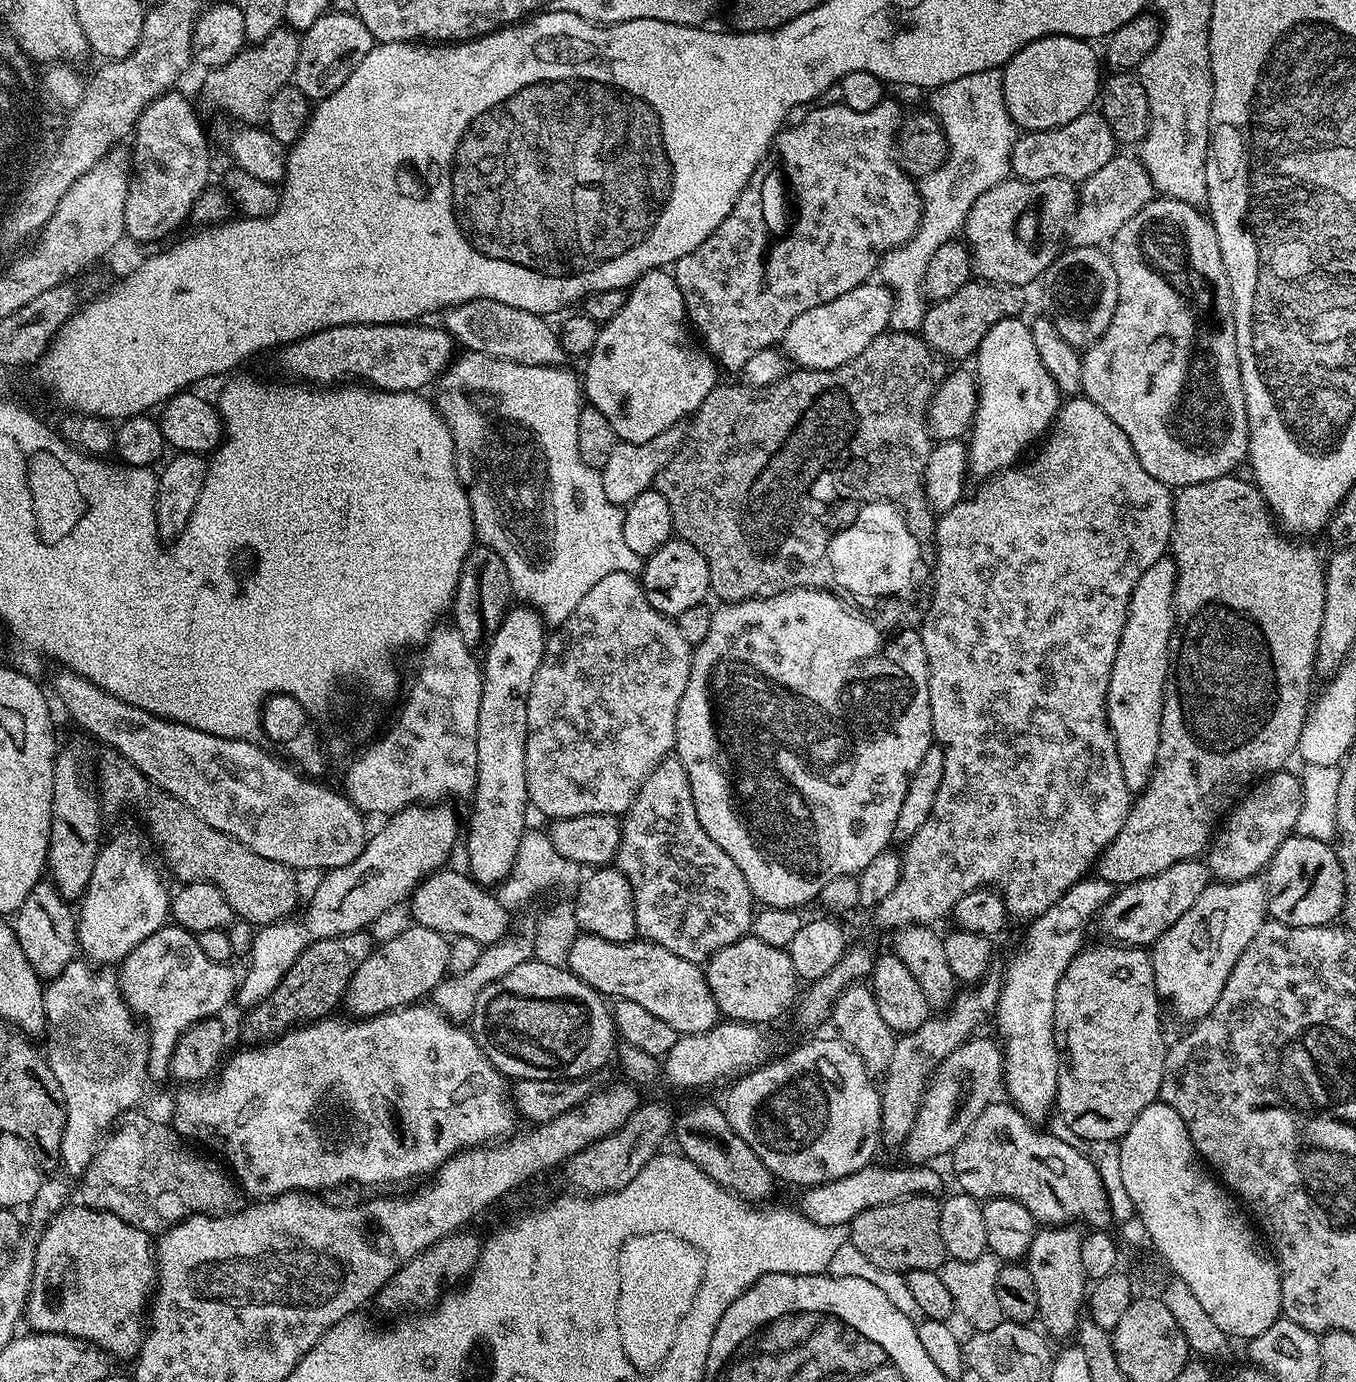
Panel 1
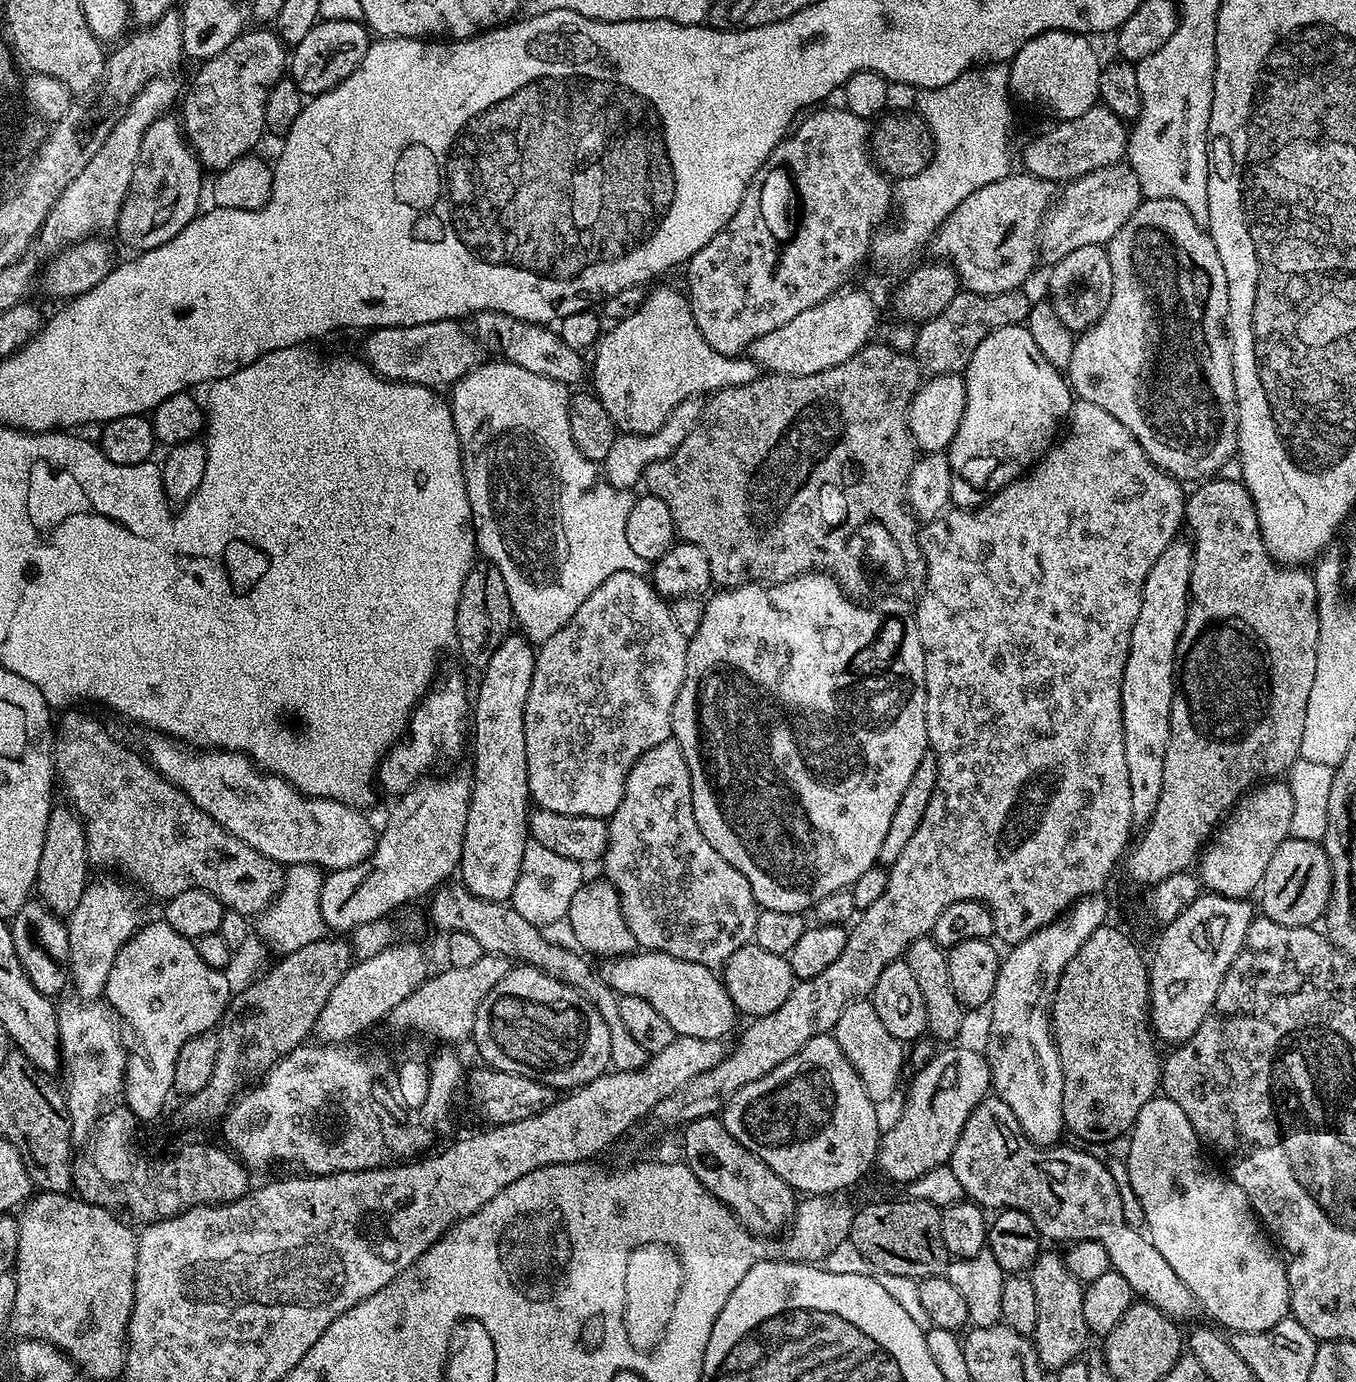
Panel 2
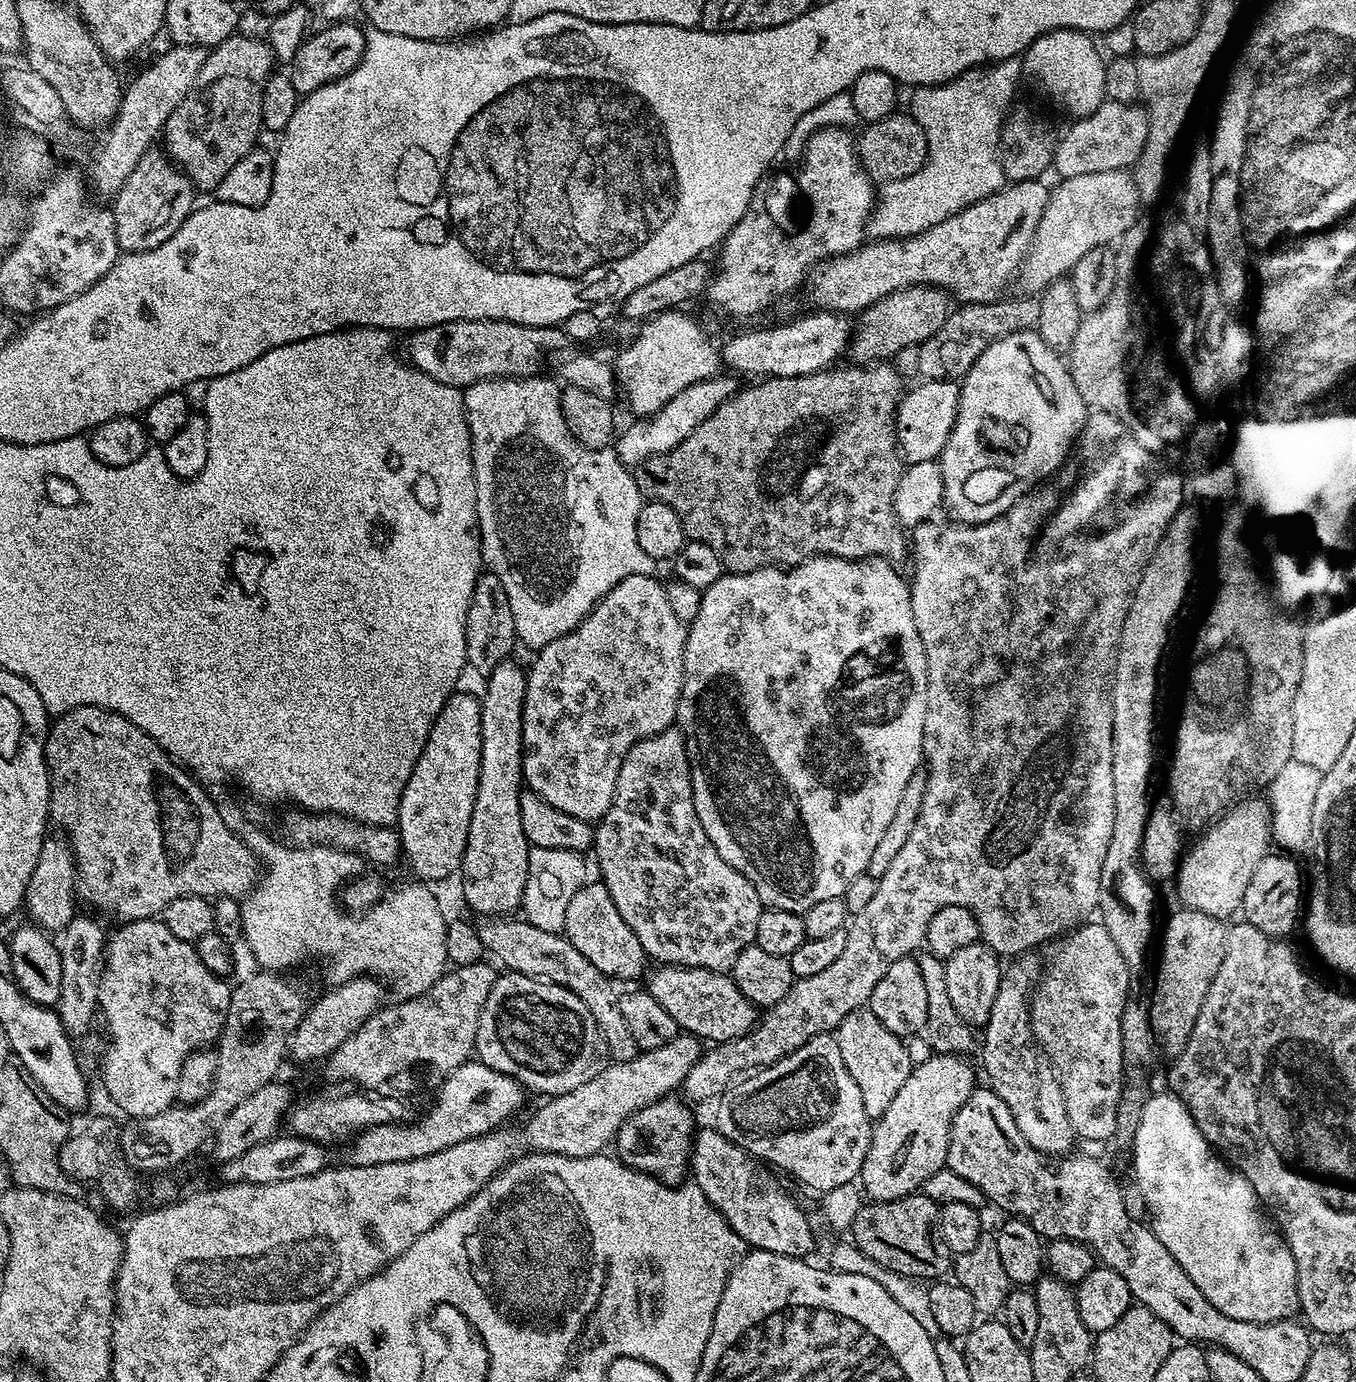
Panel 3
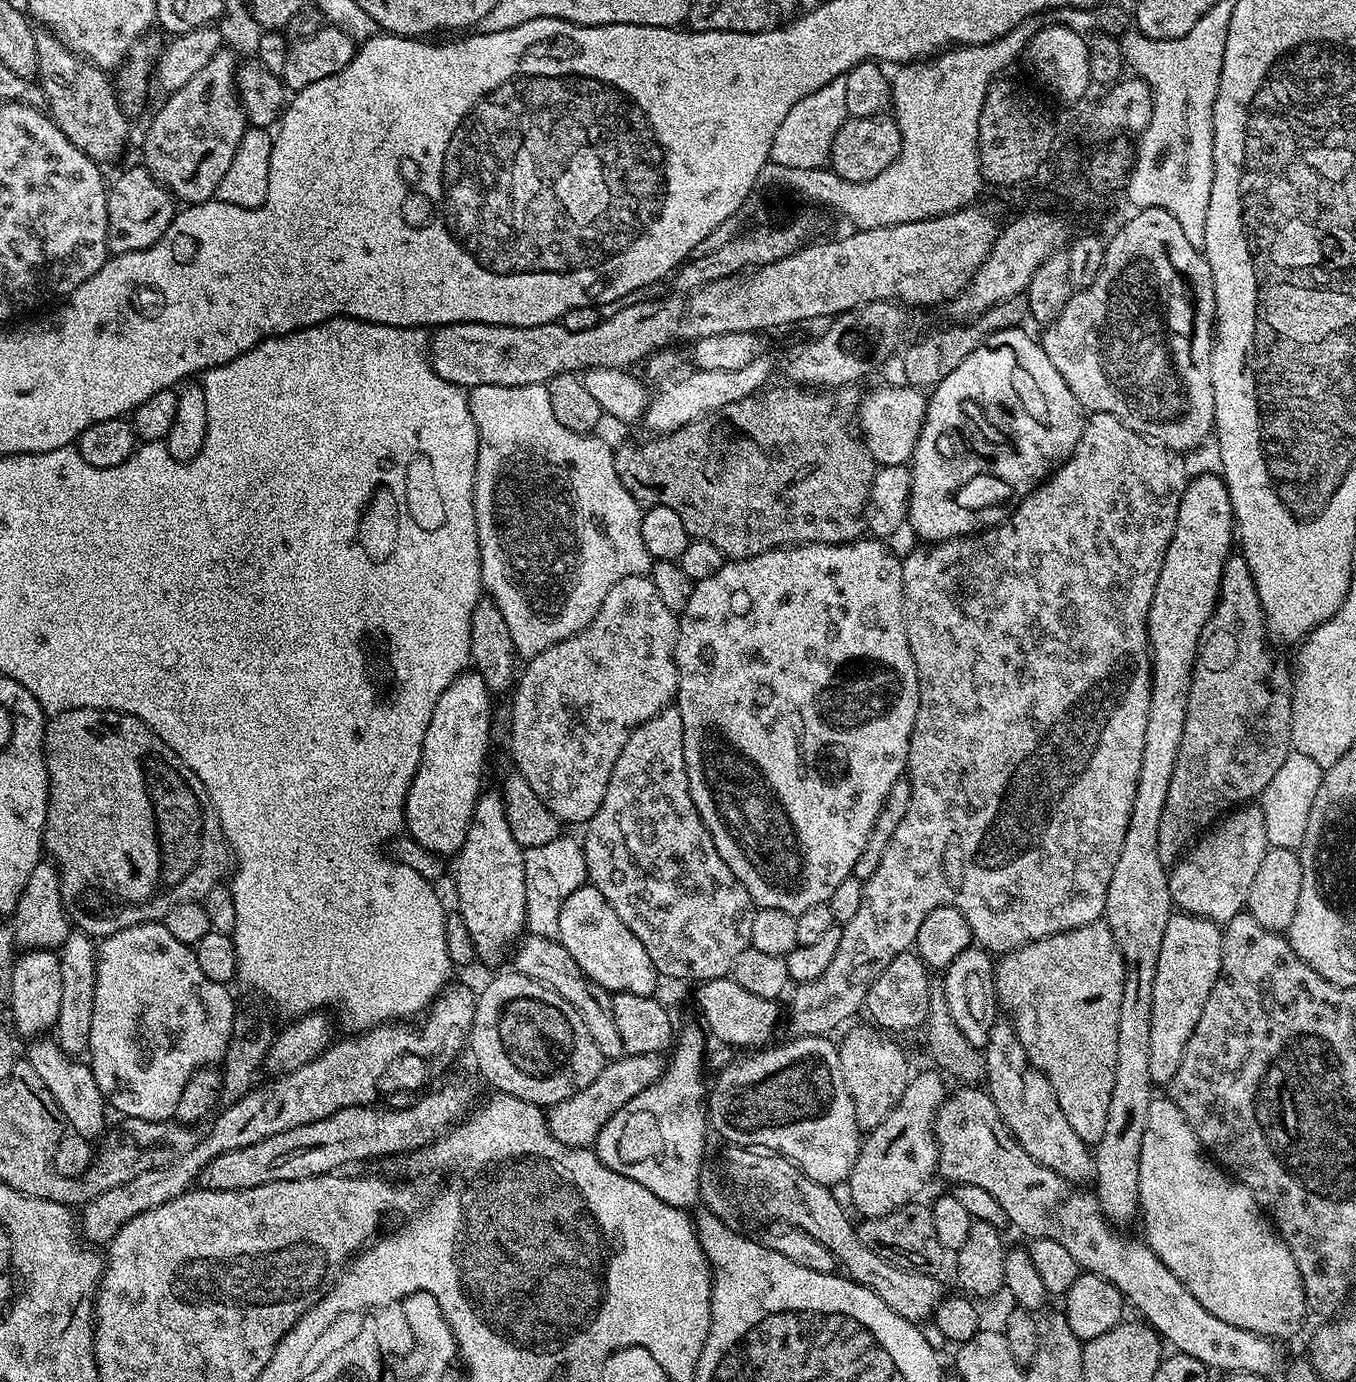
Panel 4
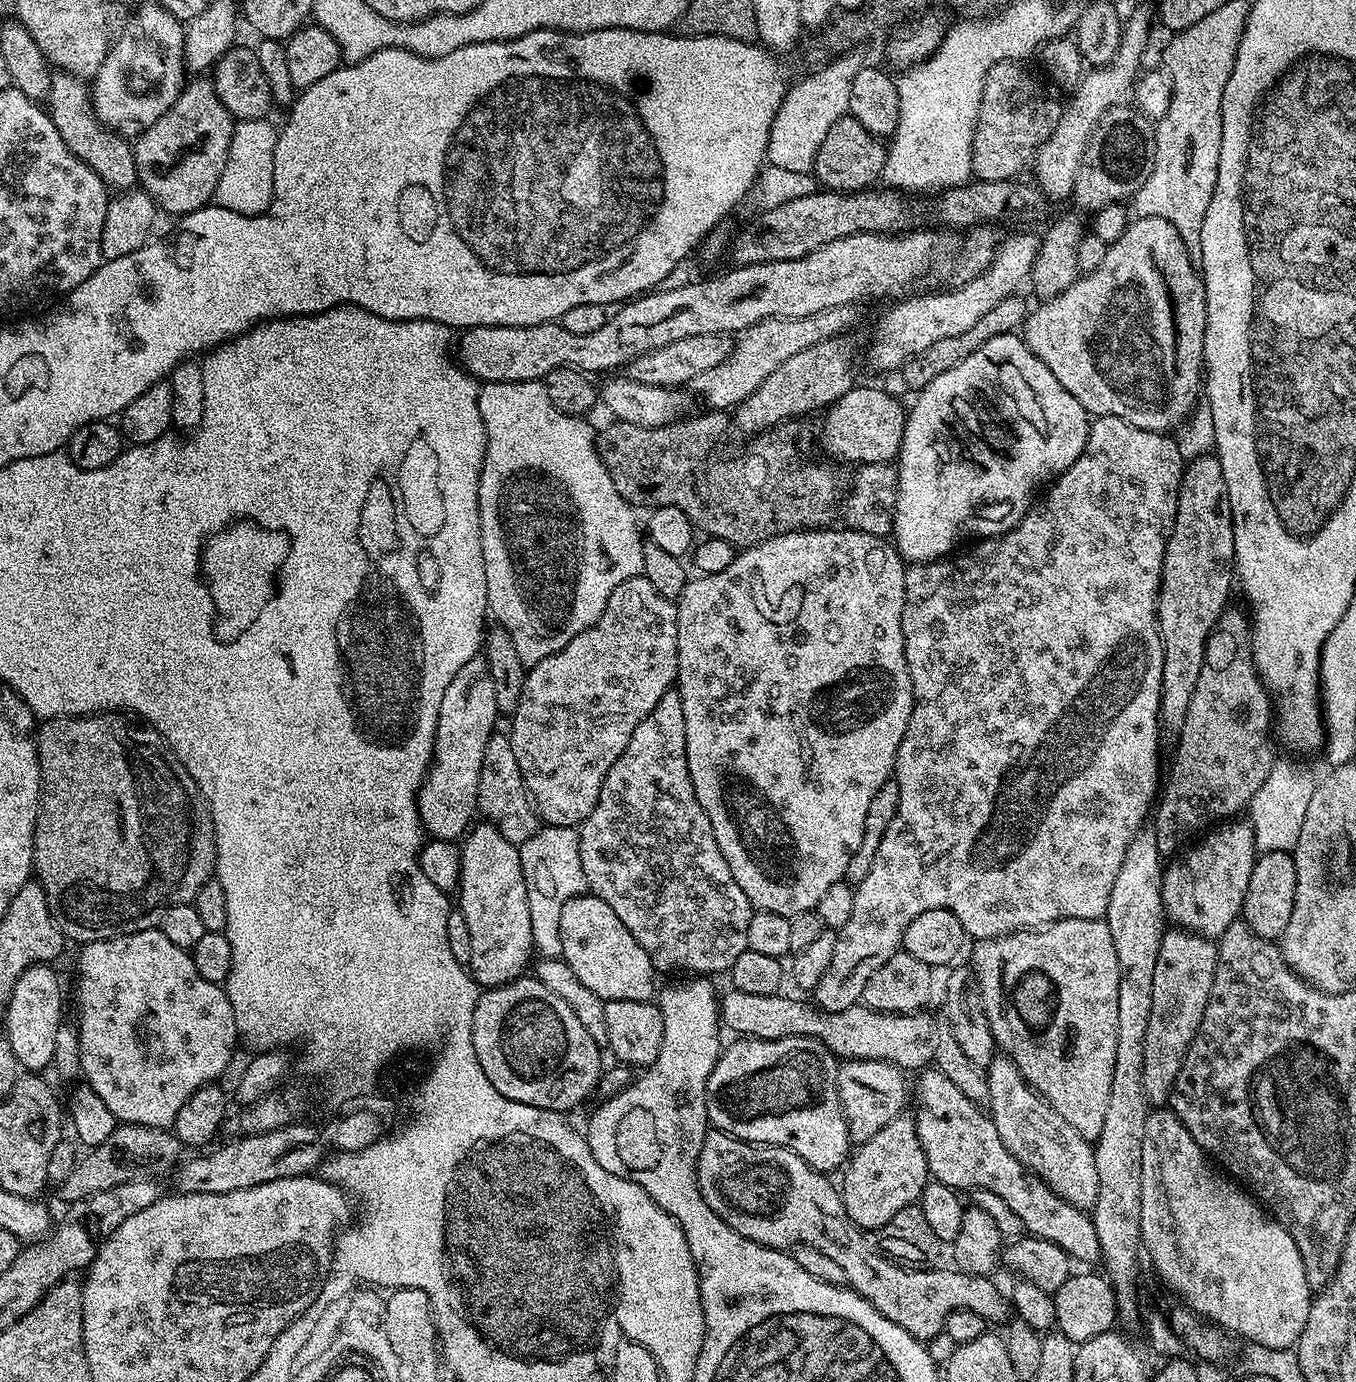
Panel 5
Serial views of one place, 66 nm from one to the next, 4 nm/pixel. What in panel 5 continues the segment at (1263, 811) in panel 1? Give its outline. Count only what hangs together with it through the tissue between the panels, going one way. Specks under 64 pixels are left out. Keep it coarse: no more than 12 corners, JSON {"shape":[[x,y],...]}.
{"shape":[[1251,823],[1213,827],[1165,867],[1164,914],[1219,938],[1244,911]]}

